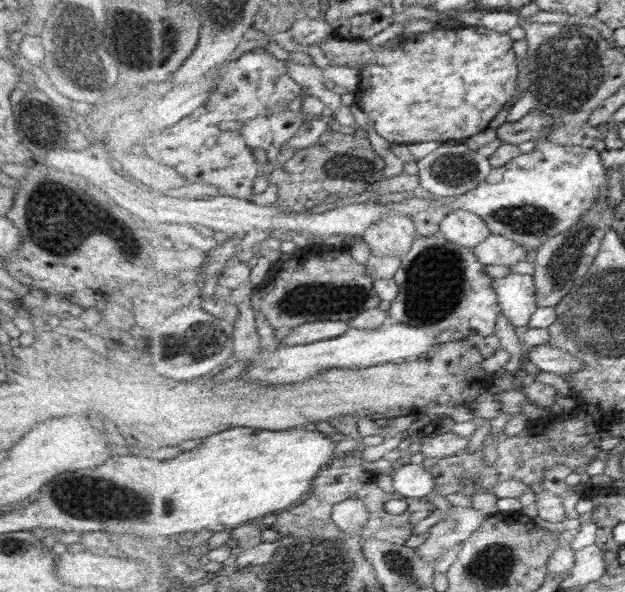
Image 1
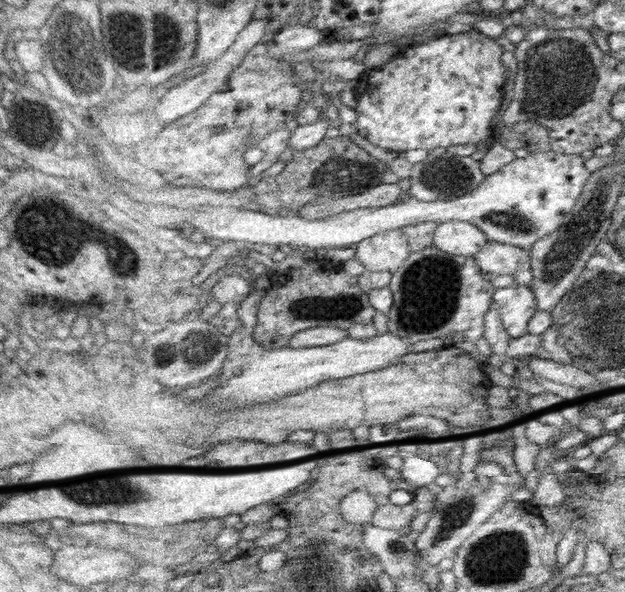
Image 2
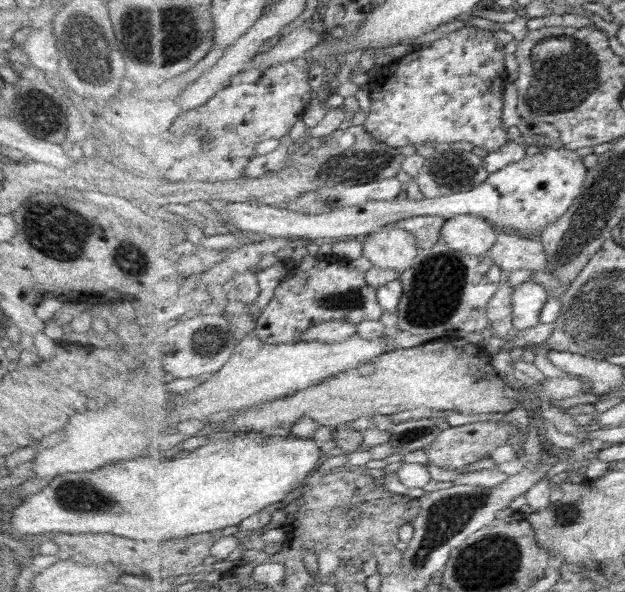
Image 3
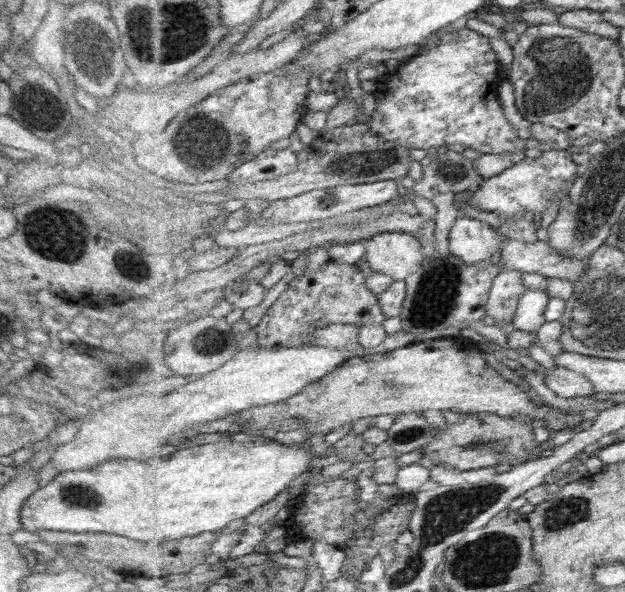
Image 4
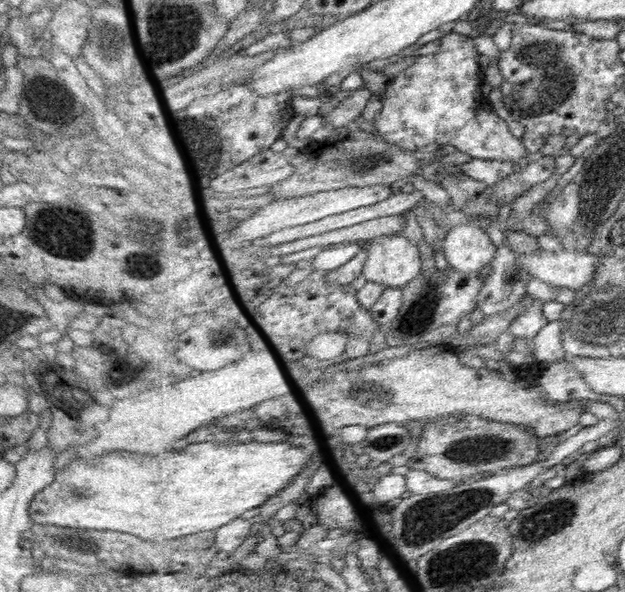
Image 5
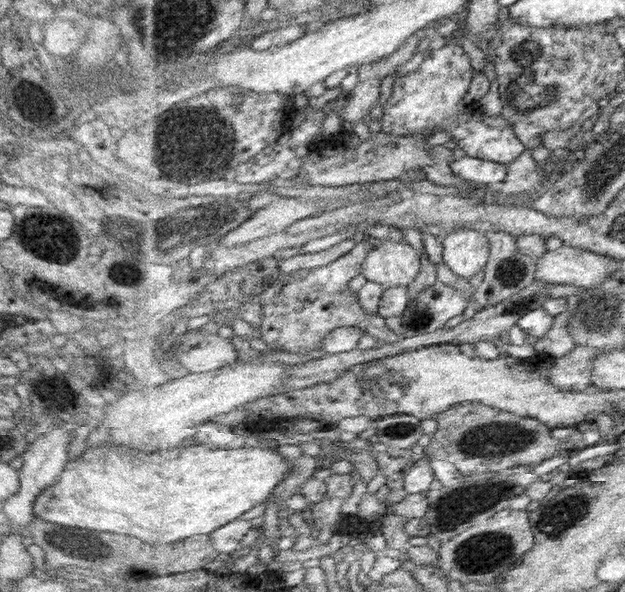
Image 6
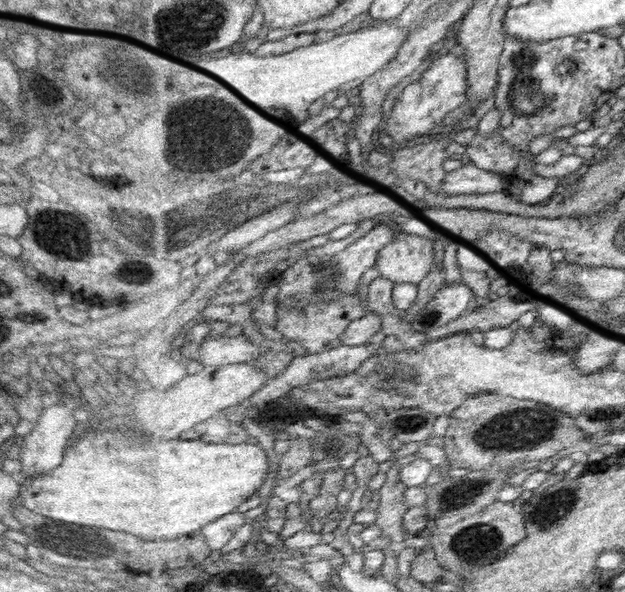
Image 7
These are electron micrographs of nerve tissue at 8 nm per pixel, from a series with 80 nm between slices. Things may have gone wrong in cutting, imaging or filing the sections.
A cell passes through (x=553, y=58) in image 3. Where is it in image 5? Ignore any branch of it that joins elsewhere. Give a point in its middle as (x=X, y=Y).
(x=561, y=79)

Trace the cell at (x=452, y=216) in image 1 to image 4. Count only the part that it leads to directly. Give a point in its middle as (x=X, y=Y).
(x=471, y=240)

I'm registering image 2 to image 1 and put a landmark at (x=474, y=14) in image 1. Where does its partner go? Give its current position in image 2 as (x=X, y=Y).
(x=467, y=18)

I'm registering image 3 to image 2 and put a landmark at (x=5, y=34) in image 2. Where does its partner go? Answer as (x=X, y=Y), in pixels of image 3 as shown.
(x=12, y=30)

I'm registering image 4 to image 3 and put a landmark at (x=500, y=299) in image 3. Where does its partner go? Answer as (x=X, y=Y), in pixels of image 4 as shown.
(x=500, y=299)

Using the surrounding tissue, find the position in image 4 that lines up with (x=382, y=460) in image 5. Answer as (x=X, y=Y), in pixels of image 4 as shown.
(x=403, y=450)

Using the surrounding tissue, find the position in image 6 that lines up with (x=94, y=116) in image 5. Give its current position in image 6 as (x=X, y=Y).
(x=76, y=121)

